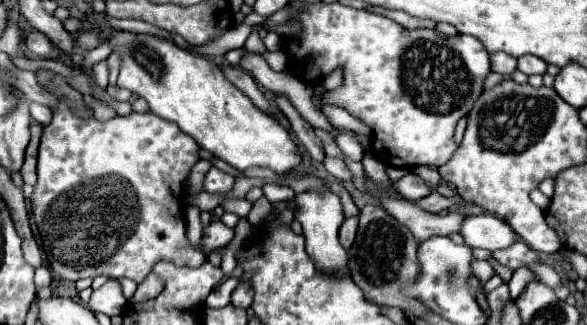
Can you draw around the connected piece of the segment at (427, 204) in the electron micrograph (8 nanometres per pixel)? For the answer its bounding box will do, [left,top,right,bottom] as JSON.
[417,192,461,212]

